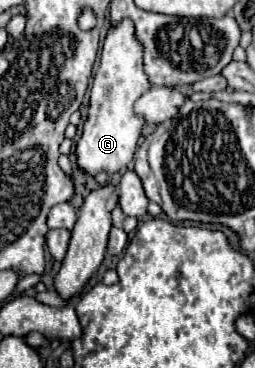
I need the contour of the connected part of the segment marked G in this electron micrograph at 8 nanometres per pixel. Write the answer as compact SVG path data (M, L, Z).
M123 18L109 28L101 48L101 60L91 88L89 116L75 150L79 168L91 176L101 170L115 174L133 160L141 130L145 126L145 118L135 114L135 102L149 88L151 82L143 70L143 44L135 36L135 24L129 18Z

